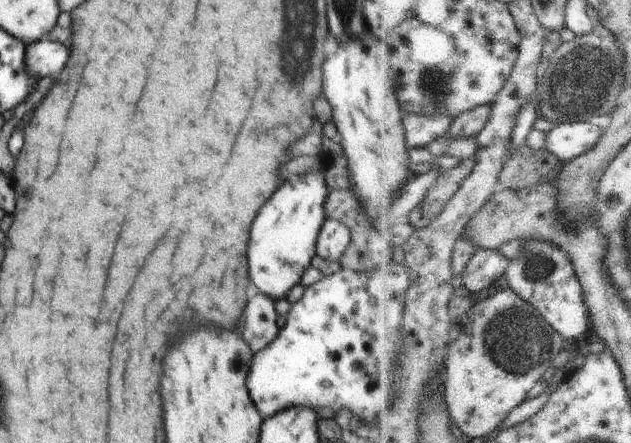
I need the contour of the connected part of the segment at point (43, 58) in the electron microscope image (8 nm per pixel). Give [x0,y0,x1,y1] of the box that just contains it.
[26,36,69,77]

